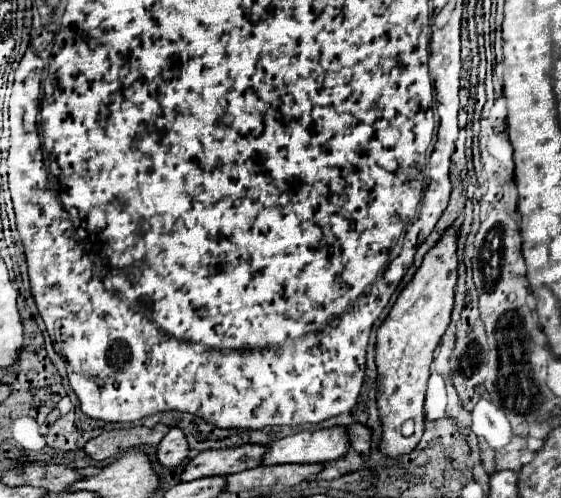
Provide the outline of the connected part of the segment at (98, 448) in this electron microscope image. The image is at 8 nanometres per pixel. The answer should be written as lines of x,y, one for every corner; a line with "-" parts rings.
157,424
153,428
135,426
135,428
115,428
103,430
97,438
91,438
85,444
85,452
93,460
105,460
117,456
117,452
125,452
127,448
141,446
141,444
157,444
169,432
169,426

